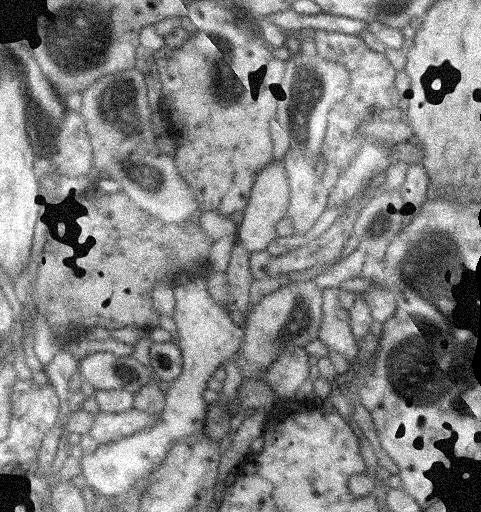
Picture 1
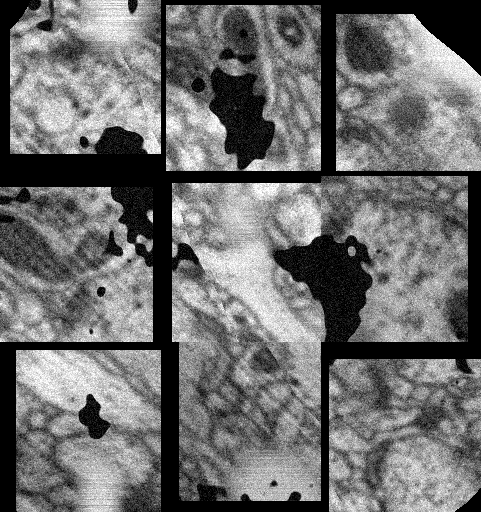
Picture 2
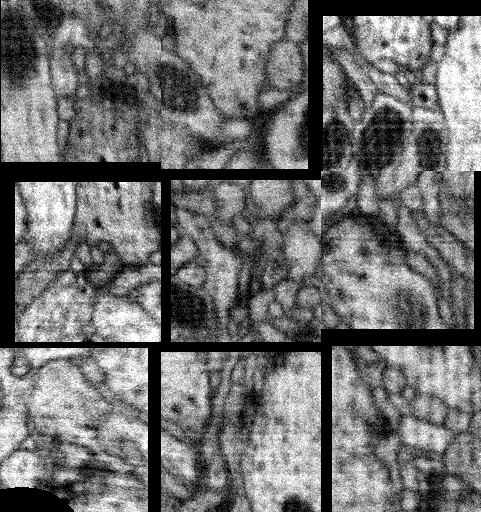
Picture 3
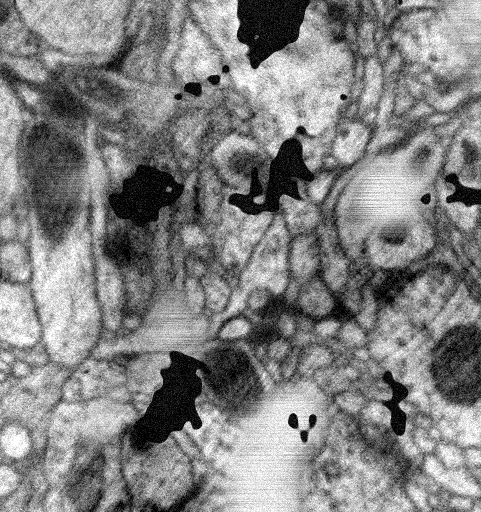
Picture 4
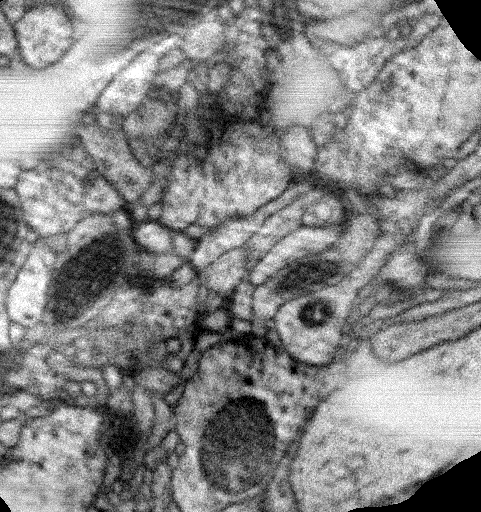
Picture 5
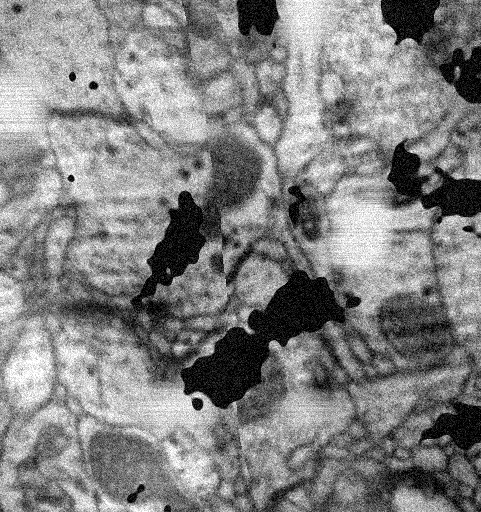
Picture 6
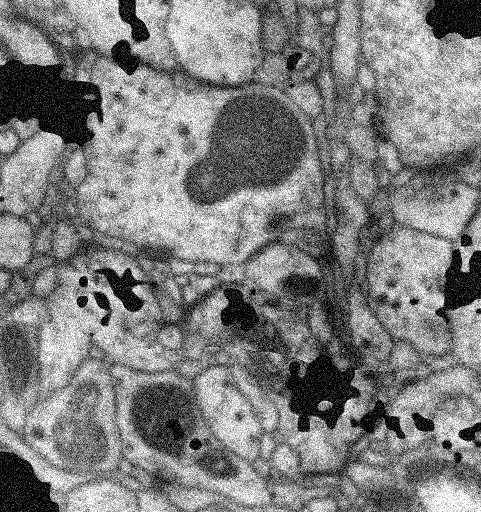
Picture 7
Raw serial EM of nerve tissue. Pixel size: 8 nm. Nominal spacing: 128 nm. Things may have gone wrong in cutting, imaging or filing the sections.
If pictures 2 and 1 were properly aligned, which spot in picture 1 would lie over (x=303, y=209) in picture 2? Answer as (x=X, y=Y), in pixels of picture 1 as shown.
(x=287, y=351)

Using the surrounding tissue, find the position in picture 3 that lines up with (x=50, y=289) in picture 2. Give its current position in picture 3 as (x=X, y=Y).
(x=110, y=46)

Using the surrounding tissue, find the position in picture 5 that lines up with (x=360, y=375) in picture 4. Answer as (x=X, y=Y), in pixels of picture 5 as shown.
(x=176, y=369)

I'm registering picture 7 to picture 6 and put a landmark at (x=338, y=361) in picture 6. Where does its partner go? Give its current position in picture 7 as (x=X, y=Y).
(x=353, y=359)

